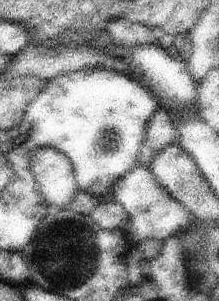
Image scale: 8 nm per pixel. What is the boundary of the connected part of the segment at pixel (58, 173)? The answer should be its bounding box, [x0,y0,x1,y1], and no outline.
[27,146,79,209]

